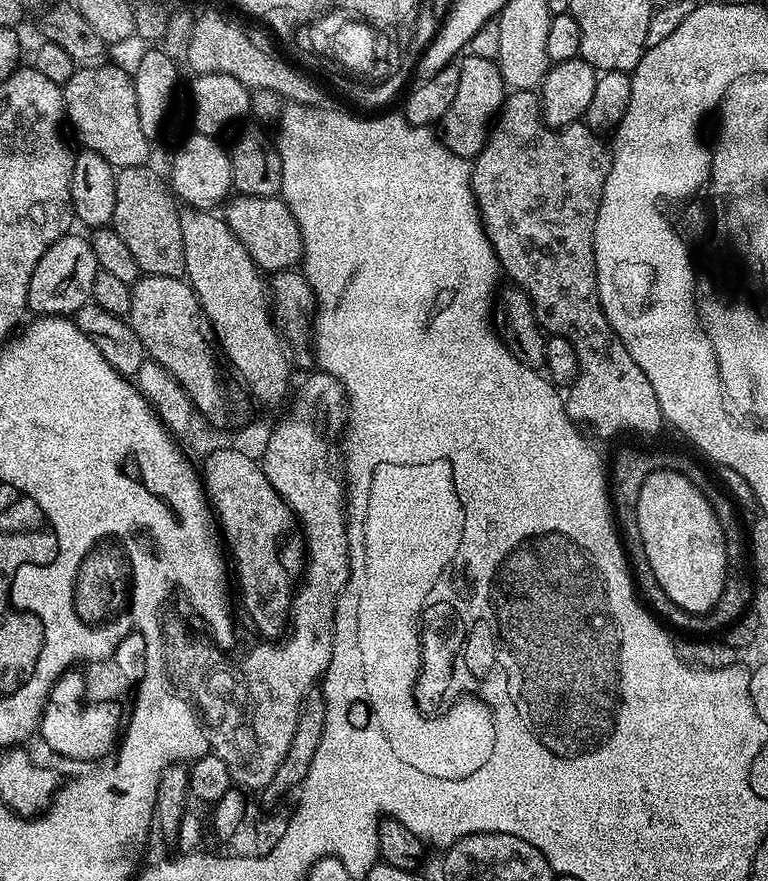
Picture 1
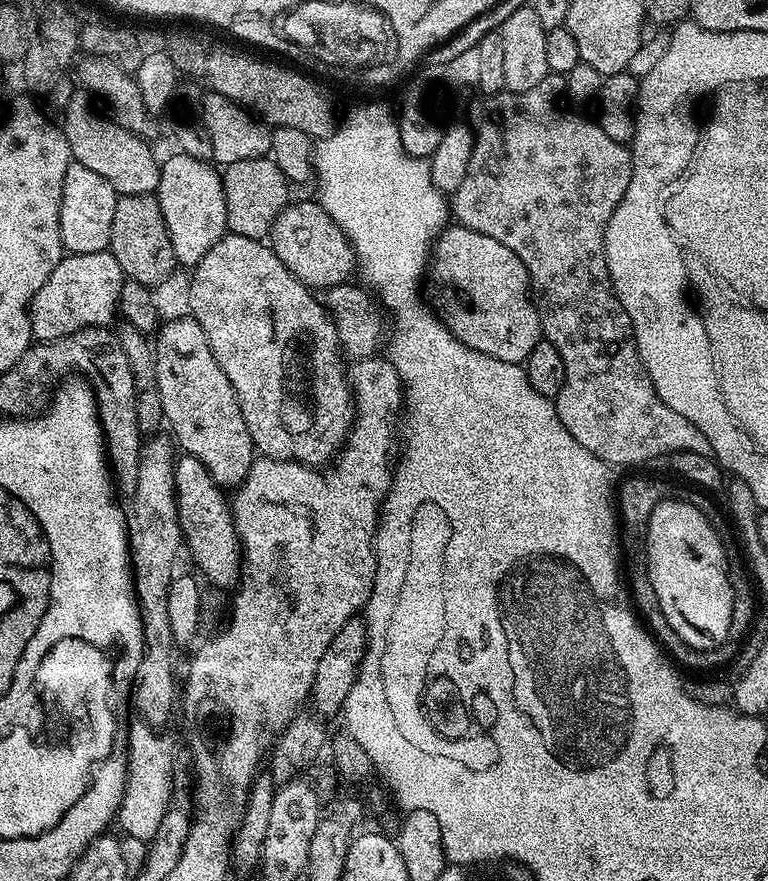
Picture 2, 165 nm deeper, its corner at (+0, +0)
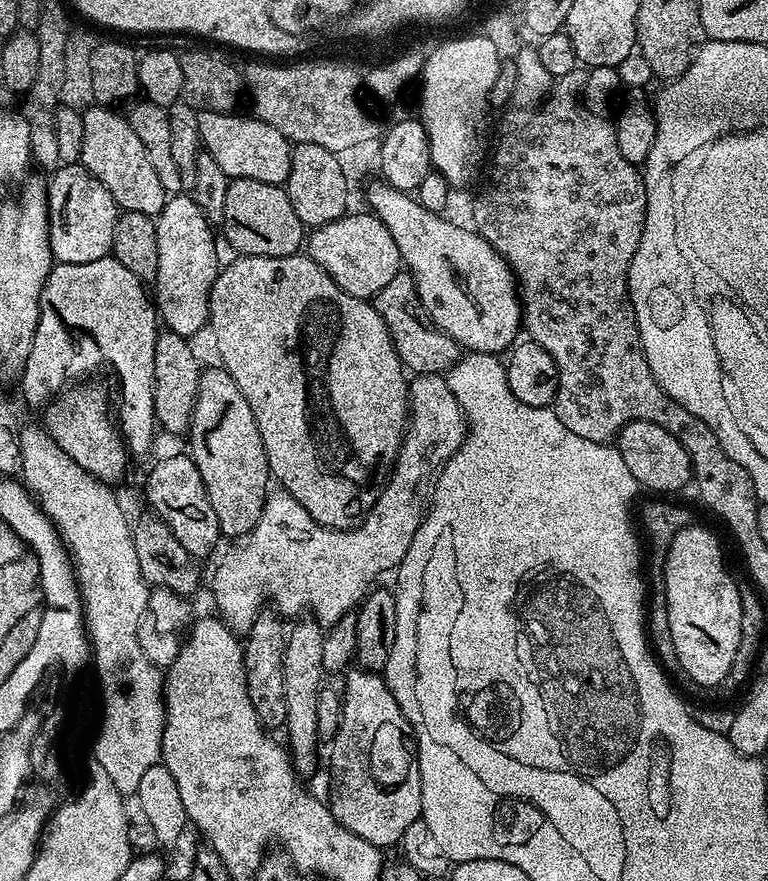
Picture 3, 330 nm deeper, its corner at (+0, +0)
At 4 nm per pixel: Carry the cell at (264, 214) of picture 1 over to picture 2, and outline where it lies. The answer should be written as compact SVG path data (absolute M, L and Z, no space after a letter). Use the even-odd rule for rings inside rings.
M315 199L300 200L295 204L296 201L291 206L283 208L276 221L272 223L270 247L274 254L278 254L282 266L286 266L286 270L290 270L294 278L298 278L313 290L327 290L351 281L354 276L354 253L351 242L344 237L344 231L333 222L330 214L326 214L326 210Z

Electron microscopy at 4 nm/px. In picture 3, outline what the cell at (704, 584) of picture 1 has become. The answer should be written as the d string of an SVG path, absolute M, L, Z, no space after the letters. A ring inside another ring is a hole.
M699 522L680 529L670 542L663 574L664 609L680 672L704 688L723 685L742 638L744 600L735 578L728 573L719 538Z

